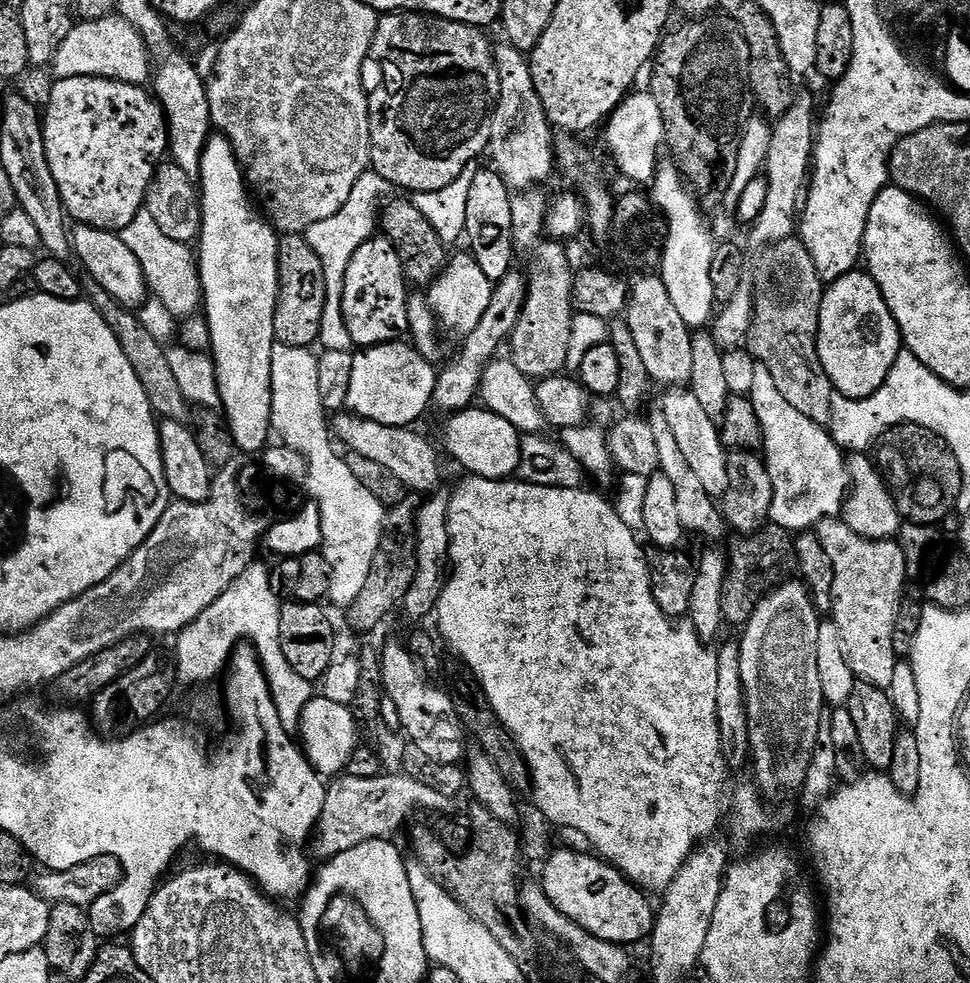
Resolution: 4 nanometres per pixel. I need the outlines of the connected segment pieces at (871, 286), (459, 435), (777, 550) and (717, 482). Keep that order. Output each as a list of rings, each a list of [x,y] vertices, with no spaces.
[[[857,270],[831,281],[826,297],[823,299],[819,330],[822,335],[821,364],[837,393],[849,401],[864,400],[868,396],[876,395],[880,387],[888,380],[888,375],[892,373],[896,359],[902,351],[900,327],[876,279],[867,271]]]
[[[471,406],[461,412],[451,413],[448,419],[448,446],[466,467],[470,468],[475,477],[486,480],[507,480],[517,475],[520,468],[520,439],[522,433],[506,418],[498,413],[489,412],[484,406]]]
[[[768,526],[751,536],[736,538],[730,551],[723,617],[727,617],[732,624],[746,623],[755,612],[757,615],[758,606],[763,605],[776,589],[789,583],[797,572],[796,542],[793,533],[788,530]]]
[[[672,386],[667,389],[664,400],[664,416],[668,419],[667,429],[678,442],[680,453],[684,456],[698,482],[706,489],[713,500],[720,502],[727,497],[730,490],[730,474],[728,473],[729,449],[724,447],[721,436],[721,425],[706,412],[688,386]]]

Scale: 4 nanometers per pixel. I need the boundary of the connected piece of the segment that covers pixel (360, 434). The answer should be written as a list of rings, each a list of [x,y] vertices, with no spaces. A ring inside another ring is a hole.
[[[379,419],[352,420],[345,430],[344,436],[355,455],[370,458],[370,462],[378,462],[378,466],[386,466],[400,481],[405,489],[413,493],[424,494],[427,488],[435,489],[440,483],[440,456],[436,448],[420,432],[412,432],[411,427],[395,428],[386,426]]]

